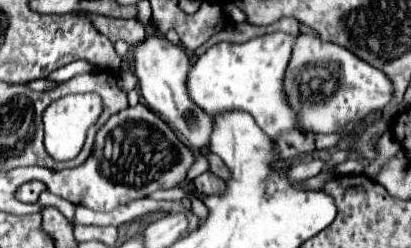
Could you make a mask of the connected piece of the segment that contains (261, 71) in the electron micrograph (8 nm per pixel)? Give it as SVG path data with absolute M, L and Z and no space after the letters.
M274 32L252 38L244 44L214 44L196 60L188 74L190 98L212 116L226 114L230 110L248 112L272 140L278 140L282 132L302 130L300 120L294 114L294 108L288 104L284 92L284 74L294 42L296 36Z

